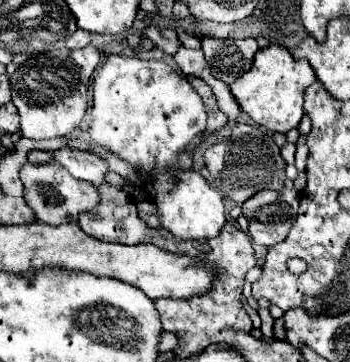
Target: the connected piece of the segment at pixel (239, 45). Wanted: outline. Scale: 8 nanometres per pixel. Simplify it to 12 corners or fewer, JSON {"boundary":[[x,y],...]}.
{"boundary":[[205,38],[215,78],[233,84],[259,50],[255,38]]}

